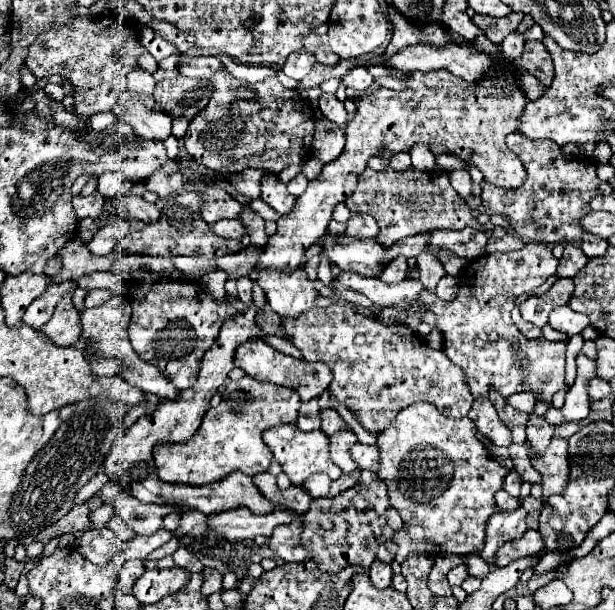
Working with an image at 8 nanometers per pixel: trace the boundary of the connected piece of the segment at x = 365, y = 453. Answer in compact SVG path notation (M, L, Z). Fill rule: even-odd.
M356 443L350 449L350 457L356 461L356 465L360 469L370 469L370 471L378 471L380 469L380 455L378 455L378 447L370 447L370 445L360 445Z

